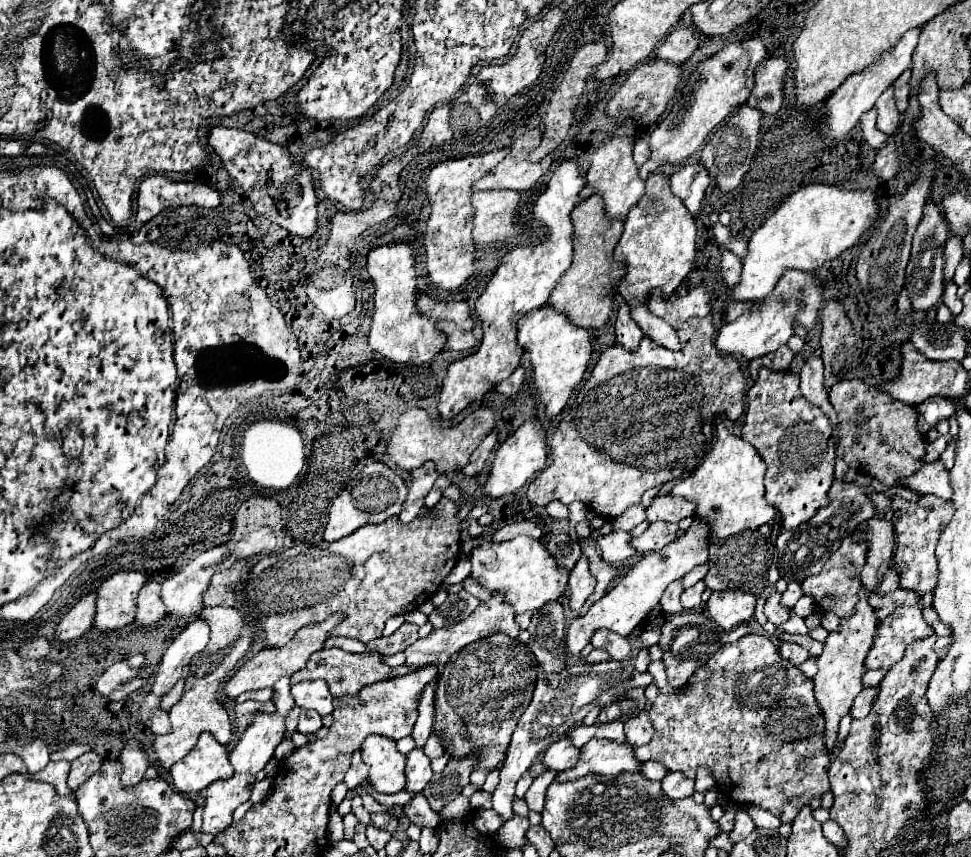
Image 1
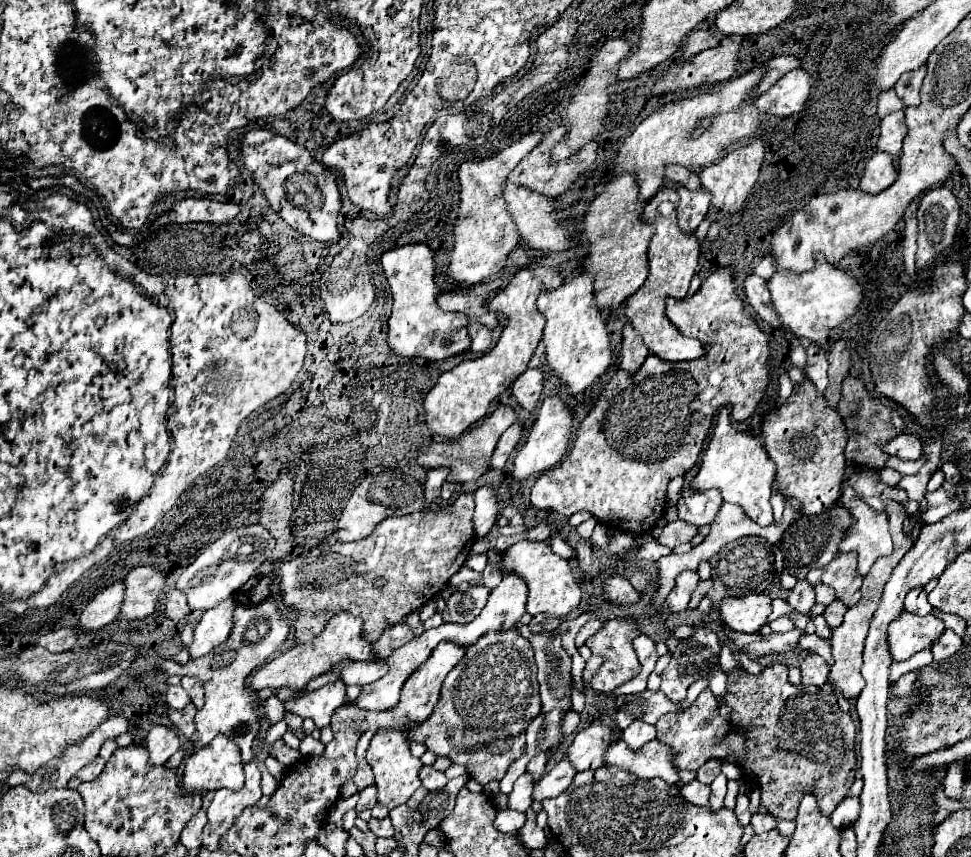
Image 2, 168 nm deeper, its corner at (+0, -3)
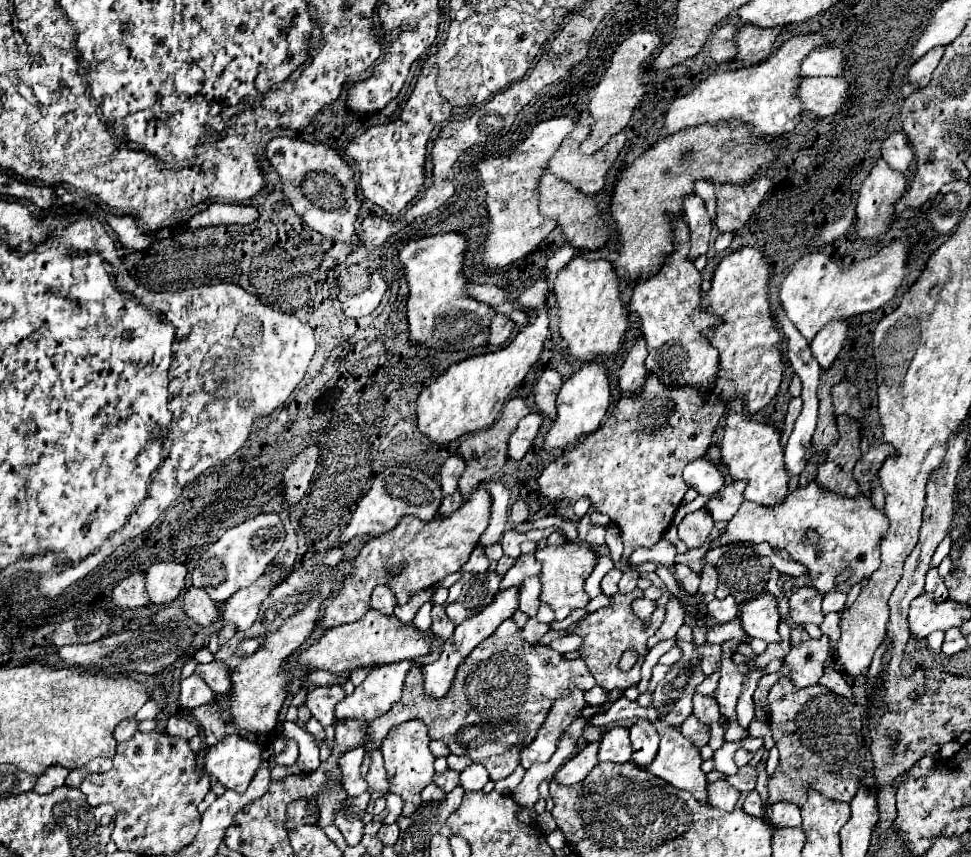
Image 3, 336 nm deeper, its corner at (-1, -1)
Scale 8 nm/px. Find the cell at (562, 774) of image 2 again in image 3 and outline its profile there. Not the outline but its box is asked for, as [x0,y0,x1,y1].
[556,743,598,785]

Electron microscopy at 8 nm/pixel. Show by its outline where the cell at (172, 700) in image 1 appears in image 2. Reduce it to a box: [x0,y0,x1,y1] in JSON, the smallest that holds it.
[181,677,203,709]

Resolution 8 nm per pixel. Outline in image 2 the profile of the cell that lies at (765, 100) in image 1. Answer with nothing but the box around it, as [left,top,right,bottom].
[755,69,811,117]

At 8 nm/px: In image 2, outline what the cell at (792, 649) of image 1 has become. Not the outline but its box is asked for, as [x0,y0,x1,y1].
[799,653,829,687]

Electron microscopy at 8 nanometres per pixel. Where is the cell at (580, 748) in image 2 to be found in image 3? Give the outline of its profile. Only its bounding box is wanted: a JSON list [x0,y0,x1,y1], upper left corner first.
[598,727,630,763]

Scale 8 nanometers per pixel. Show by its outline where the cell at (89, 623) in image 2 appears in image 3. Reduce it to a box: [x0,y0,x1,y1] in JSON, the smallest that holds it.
[112,573,148,607]

